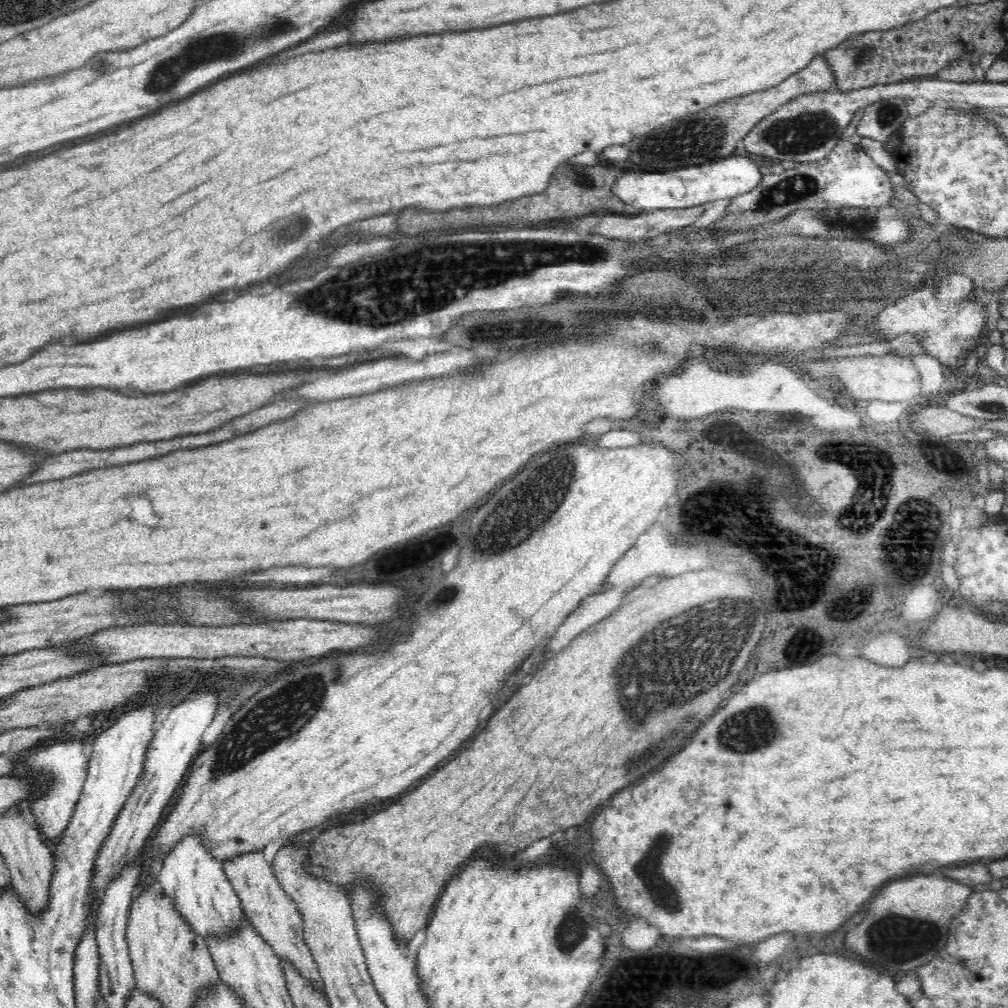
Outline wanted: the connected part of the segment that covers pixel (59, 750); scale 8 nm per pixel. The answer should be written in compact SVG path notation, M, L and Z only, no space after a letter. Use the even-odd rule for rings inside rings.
M52 740L21 758L27 769L40 772L45 778L51 778L51 784L44 788L42 798L36 798L32 802L32 814L35 816L38 833L43 840L58 836L59 832L63 834L71 821L73 810L87 778L89 760L83 755L84 746L82 741L78 740Z

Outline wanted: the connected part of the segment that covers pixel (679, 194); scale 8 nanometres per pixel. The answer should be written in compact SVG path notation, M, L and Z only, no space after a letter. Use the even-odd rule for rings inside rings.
M728 156L714 164L678 168L674 172L626 172L617 174L613 182L612 194L638 210L667 210L670 208L690 208L709 204L715 200L727 201L735 196L750 192L762 180L760 164L754 164L744 156Z

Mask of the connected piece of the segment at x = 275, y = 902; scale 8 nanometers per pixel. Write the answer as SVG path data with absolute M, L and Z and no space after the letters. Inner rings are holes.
M248 852L243 856L236 856L233 860L226 860L224 872L231 888L238 895L247 922L253 926L254 931L280 960L290 962L298 971L299 976L306 978L318 992L325 993L318 965L305 944L303 937L303 920L293 900L283 891L275 877L273 865L264 861L263 852Z

